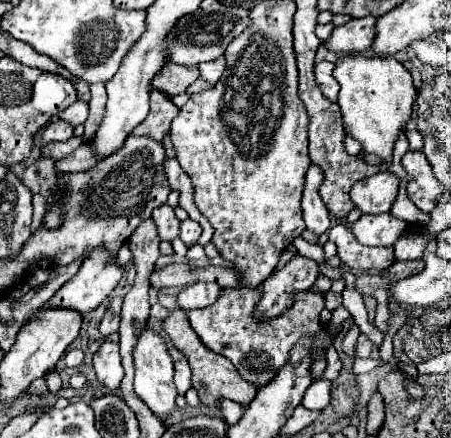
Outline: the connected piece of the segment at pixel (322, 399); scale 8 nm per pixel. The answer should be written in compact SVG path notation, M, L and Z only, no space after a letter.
M318 380L312 382L312 386L306 390L302 406L306 406L308 410L324 410L330 402L330 384L326 380Z

